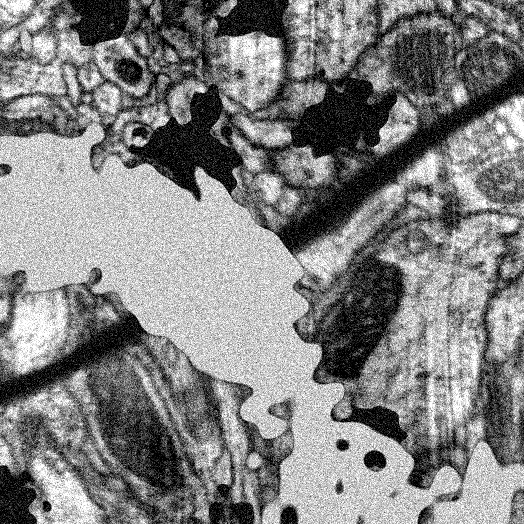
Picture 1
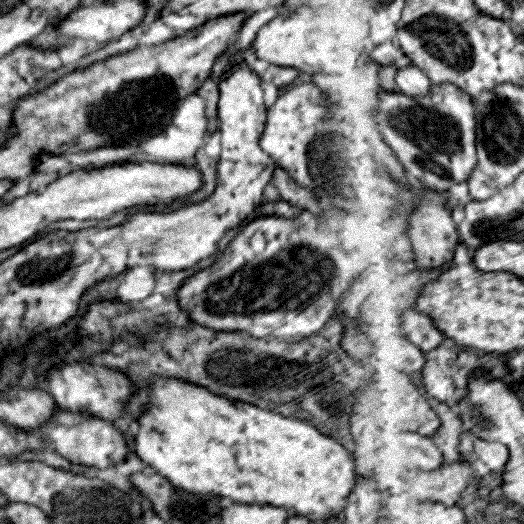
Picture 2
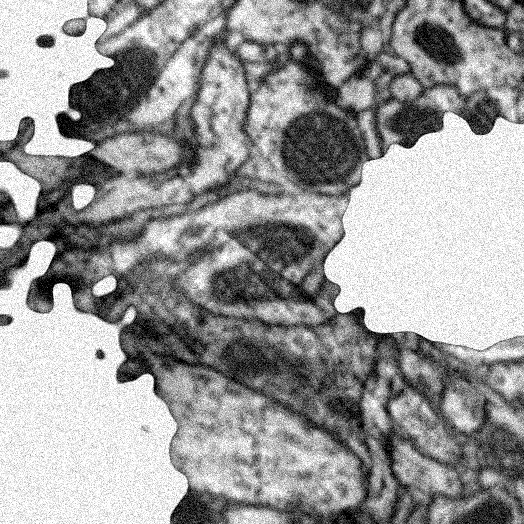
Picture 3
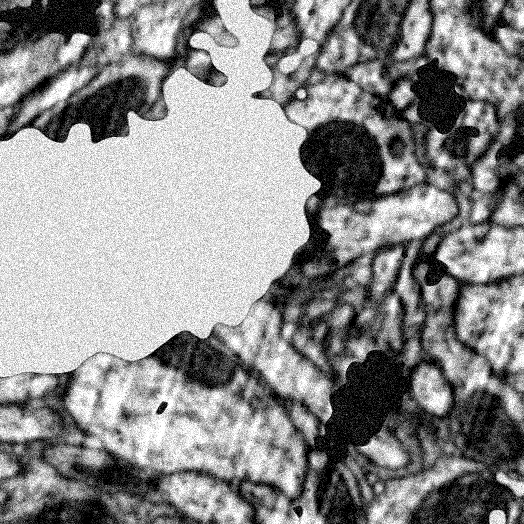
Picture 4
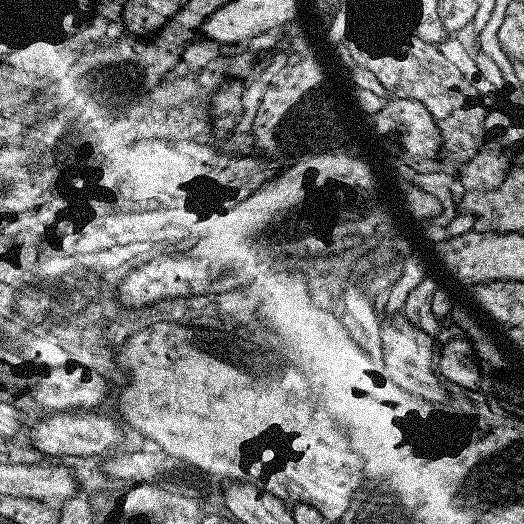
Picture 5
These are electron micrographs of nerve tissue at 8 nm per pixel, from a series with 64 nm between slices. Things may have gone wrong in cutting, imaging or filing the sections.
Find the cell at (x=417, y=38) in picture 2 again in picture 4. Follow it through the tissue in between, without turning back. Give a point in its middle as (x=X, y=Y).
(x=457, y=47)

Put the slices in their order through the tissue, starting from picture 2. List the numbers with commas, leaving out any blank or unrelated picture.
2, 3, 5, 4, 1

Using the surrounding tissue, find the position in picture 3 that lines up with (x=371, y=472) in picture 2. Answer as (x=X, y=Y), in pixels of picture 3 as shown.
(x=390, y=486)

